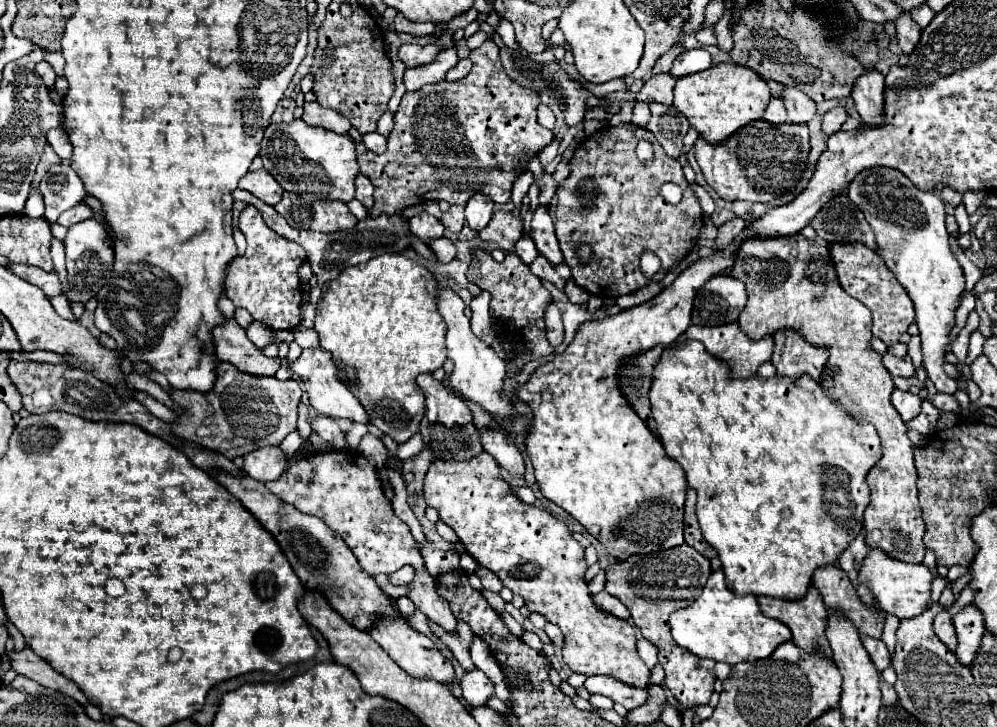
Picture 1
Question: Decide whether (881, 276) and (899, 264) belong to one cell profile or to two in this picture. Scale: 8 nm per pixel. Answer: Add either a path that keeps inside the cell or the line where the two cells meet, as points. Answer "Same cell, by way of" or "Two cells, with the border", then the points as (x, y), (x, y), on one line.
Two cells, with the border (877, 251), (886, 263), (886, 266), (894, 273), (897, 281), (904, 286), (906, 292), (910, 295), (915, 308), (915, 321)

